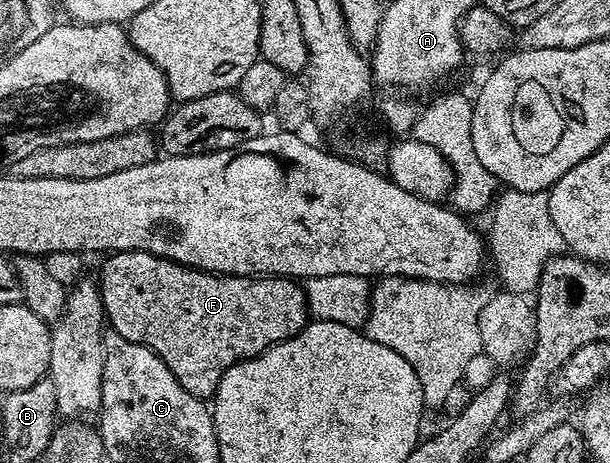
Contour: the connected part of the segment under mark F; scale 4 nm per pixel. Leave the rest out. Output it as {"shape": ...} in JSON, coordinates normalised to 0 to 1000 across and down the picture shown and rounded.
{"shape":[[[187,544],[174,551],[170,562],[172,572],[166,579],[166,596],[162,594],[162,620],[177,706],[190,724],[248,754],[274,790],[274,799],[280,799],[280,808],[287,808],[293,834],[300,834],[300,842],[307,842],[307,851],[325,855],[333,866],[341,866],[356,849],[359,825],[374,795],[385,790],[395,778],[410,778],[413,769],[423,769],[426,760],[438,758],[443,747],[454,743],[459,734],[477,732],[484,719],[492,717],[500,706],[510,683],[500,650],[498,620],[480,600],[466,596],[372,596],[348,587],[331,587],[328,579],[310,579],[303,570],[290,570],[284,562],[270,562],[266,553],[256,553],[246,544]]]}

